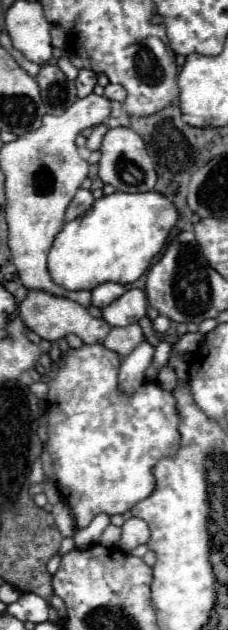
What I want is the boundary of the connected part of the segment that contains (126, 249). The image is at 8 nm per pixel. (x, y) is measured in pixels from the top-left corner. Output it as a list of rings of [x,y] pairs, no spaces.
[[[117,191],[113,195],[103,195],[93,203],[85,217],[65,223],[53,237],[47,257],[49,273],[53,281],[67,291],[93,291],[93,305],[103,309],[125,293],[123,285],[137,281],[149,269],[151,259],[163,249],[177,215],[175,205],[157,191]]]

